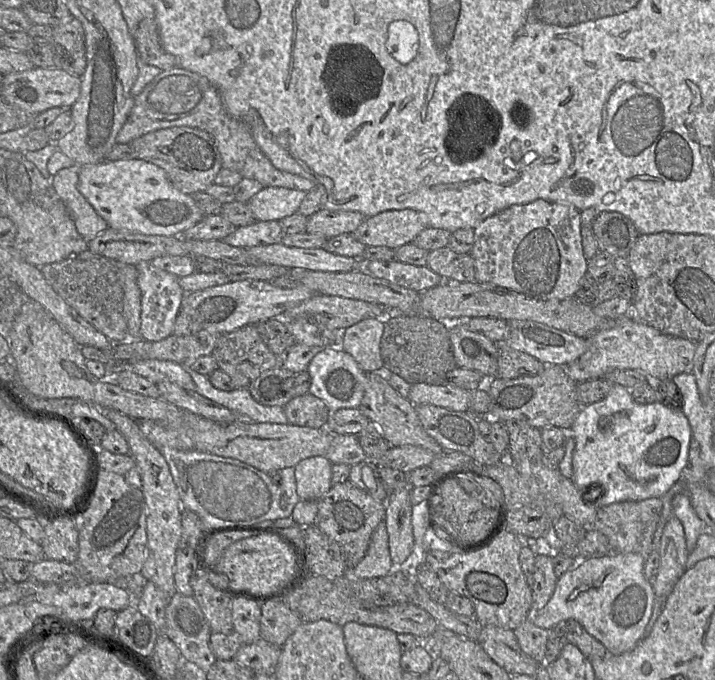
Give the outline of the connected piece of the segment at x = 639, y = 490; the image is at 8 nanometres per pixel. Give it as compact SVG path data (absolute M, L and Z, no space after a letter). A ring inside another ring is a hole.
M613 384L604 399L582 406L568 434L575 441L571 481L583 493L584 503L589 506L601 508L617 502L661 498L681 478L689 463L691 427L686 416L679 409L669 408L659 402L637 404L633 401L630 390L619 384ZM588 485L592 487L586 495L584 490ZM599 490L603 496L588 503Z

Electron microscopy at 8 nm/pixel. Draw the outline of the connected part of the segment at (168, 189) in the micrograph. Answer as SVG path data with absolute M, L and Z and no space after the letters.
M137 158L102 161L80 167L78 190L94 210L107 222L108 227L144 235L181 236L186 229L197 224L204 213L190 194L178 190L160 167Z

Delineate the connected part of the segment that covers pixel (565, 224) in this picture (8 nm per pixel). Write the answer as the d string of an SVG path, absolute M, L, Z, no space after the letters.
M538 199L512 205L488 217L474 228L475 241L470 252L475 262L476 281L510 289L534 299L573 298L587 274L581 238L580 211L570 204Z

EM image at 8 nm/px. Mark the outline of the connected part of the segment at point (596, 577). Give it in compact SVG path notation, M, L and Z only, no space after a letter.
M611 553L582 559L575 569L558 577L552 597L542 609L532 611L531 605L529 619L547 630L574 619L600 641L608 653L628 652L643 638L656 602L652 582L643 573L644 564L645 556L639 553Z

